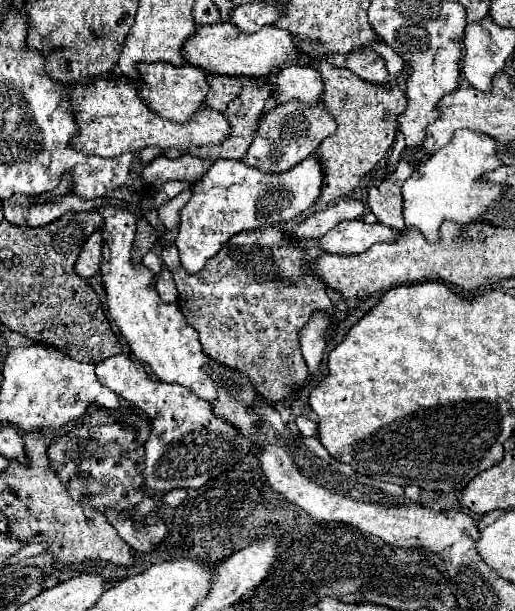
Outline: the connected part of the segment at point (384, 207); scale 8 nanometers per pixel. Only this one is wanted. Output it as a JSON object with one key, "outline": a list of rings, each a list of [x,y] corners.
{"outline":[[[406,161],[398,163],[398,169],[378,185],[368,189],[368,207],[376,219],[392,229],[406,229],[402,217],[402,183],[412,175],[412,165]]]}

